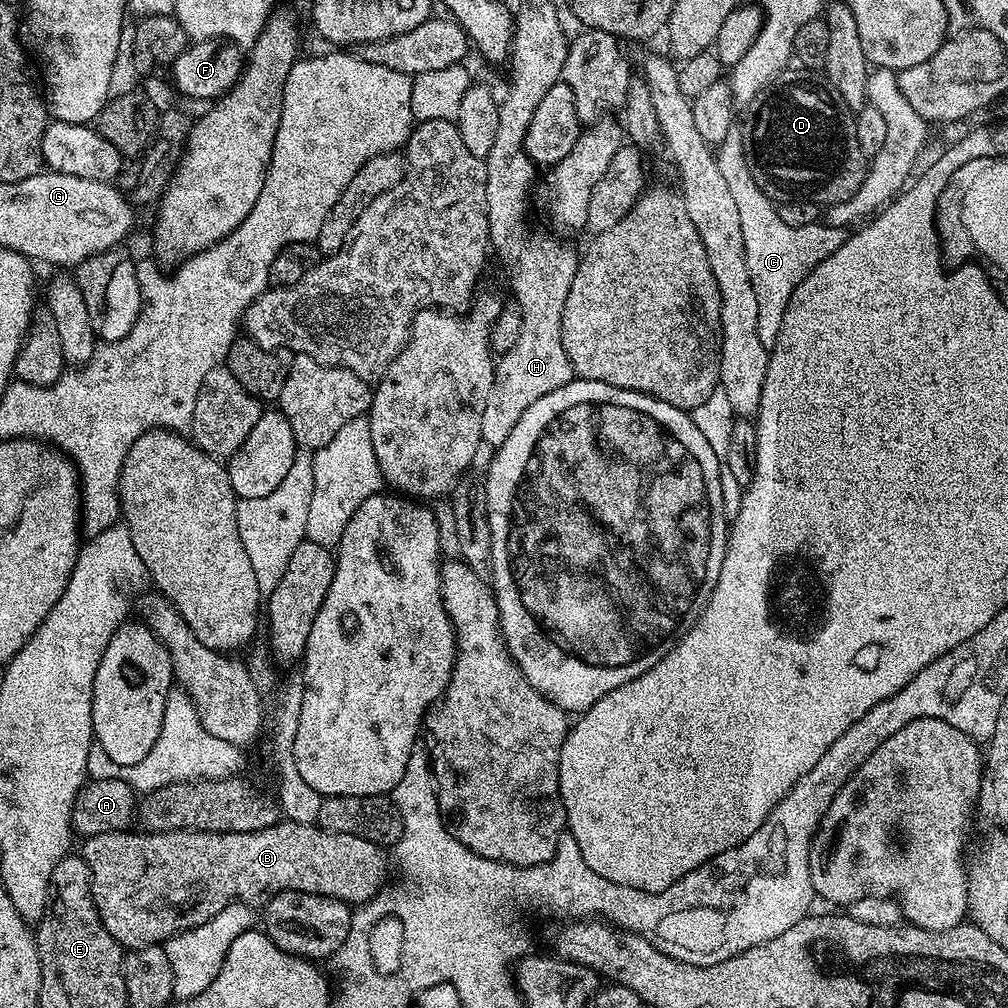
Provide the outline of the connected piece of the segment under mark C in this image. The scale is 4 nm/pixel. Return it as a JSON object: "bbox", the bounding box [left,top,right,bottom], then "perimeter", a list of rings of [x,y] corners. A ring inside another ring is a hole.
{"bbox":[715,126,846,349],"perimeter":[[[734,126],[724,141],[715,149],[718,170],[722,173],[722,178],[726,178],[726,186],[730,190],[730,195],[738,206],[738,219],[742,225],[742,246],[746,246],[746,270],[750,270],[750,282],[754,282],[754,294],[758,294],[758,338],[762,338],[762,346],[772,349],[778,338],[778,330],[782,330],[782,318],[786,314],[786,306],[790,302],[790,294],[838,246],[842,246],[846,235],[845,229],[835,228],[827,222],[817,222],[810,226],[786,226],[782,218],[778,218],[776,213],[777,205],[771,204],[769,193],[758,183],[757,177],[750,170],[746,150],[744,149],[744,134],[739,127]]]}

